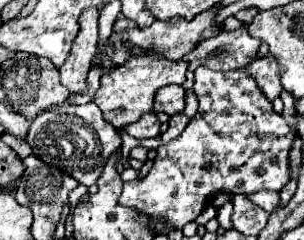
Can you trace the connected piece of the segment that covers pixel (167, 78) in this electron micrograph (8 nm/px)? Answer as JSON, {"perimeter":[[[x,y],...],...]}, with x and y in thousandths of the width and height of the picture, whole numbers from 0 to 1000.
{"perimeter":[[[516,229],[438,238],[405,279],[385,279],[378,296],[332,321],[332,363],[319,371],[306,429],[319,429],[319,446],[339,463],[339,488],[352,513],[365,513],[378,538],[398,538],[418,513],[444,513],[464,479],[497,471],[503,404],[530,363],[595,354],[609,338],[615,279],[622,263],[609,254],[543,254],[543,246],[523,246]]]}

